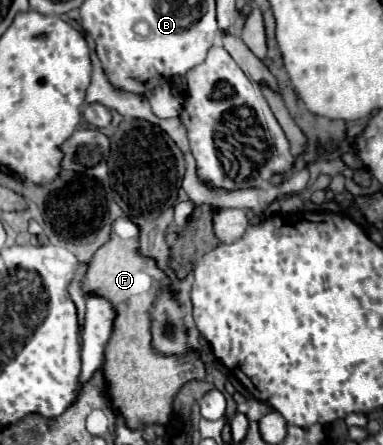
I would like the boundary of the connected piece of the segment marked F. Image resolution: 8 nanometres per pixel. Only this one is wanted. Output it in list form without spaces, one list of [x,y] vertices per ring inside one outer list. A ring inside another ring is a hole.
[[[117,234],[103,244],[89,262],[83,290],[97,290],[113,302],[117,310],[117,322],[113,338],[105,348],[105,378],[113,408],[127,420],[129,428],[141,428],[147,424],[169,424],[173,420],[173,398],[181,386],[189,380],[205,380],[207,368],[197,350],[183,354],[159,354],[151,340],[151,310],[157,294],[171,286],[169,276],[157,266],[157,262],[139,252],[139,240],[121,240]]]

